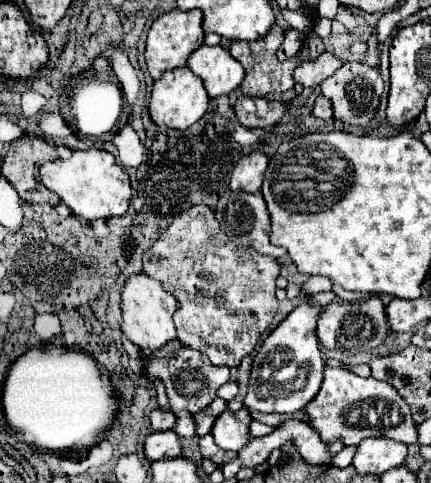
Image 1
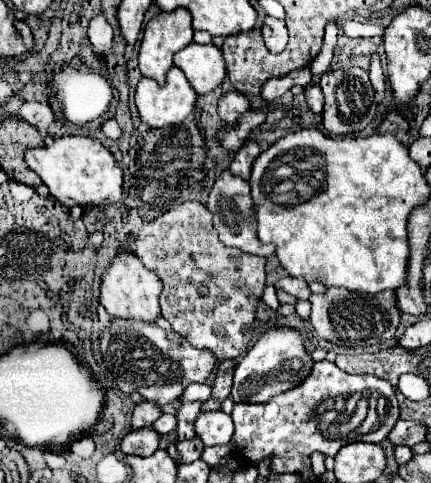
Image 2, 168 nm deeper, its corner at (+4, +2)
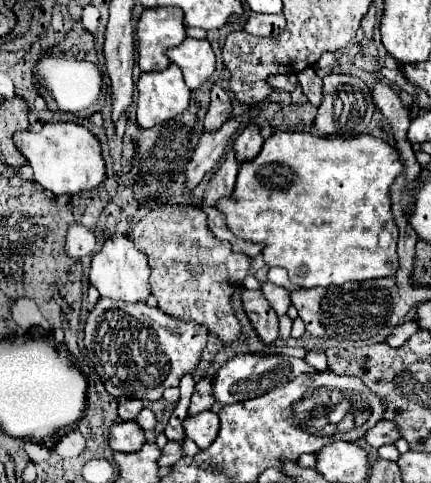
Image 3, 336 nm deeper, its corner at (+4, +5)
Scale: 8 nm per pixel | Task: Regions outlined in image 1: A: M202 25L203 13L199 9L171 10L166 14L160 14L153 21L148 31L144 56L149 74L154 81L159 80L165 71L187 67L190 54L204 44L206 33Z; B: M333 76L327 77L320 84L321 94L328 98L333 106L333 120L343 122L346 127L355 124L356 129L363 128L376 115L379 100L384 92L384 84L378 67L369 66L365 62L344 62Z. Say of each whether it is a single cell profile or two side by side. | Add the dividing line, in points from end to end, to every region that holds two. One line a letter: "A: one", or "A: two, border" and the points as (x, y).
A: one
B: one

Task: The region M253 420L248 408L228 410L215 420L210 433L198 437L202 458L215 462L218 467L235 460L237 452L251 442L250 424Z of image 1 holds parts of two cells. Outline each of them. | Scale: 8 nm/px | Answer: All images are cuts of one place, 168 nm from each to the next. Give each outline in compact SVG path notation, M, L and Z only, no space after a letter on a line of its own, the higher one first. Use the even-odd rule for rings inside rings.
M248 408L228 410L215 420L214 429L210 430L217 446L222 450L239 452L251 442L250 424L253 420Z
M212 433L201 435L198 438L198 450L200 451L202 458L212 460L218 467L224 466L237 458L237 452L219 448Z

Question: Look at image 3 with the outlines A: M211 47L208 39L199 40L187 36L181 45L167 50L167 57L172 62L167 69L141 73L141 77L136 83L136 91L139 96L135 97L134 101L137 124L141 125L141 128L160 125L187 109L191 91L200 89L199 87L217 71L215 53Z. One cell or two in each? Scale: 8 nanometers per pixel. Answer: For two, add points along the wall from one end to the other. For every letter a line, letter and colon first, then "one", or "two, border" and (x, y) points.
A: two, border (172, 64), (174, 63), (180, 69), (184, 82), (192, 89)

